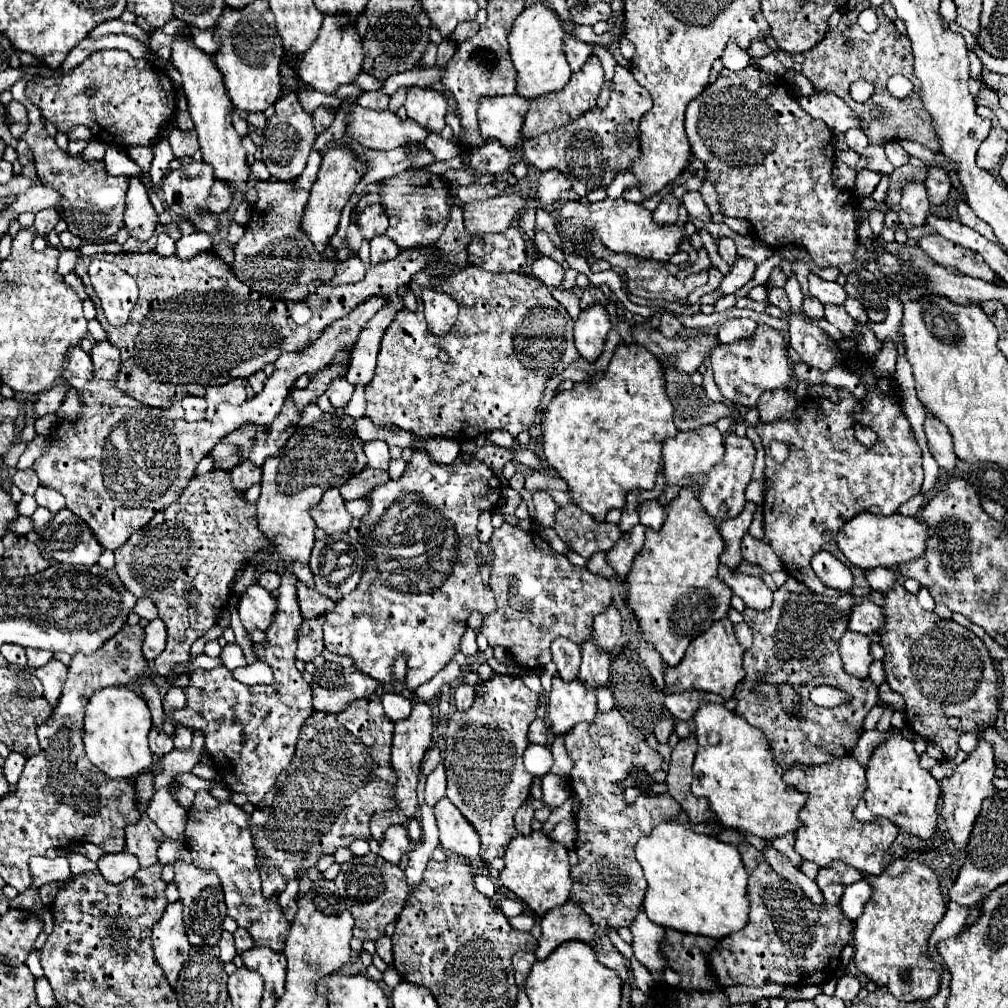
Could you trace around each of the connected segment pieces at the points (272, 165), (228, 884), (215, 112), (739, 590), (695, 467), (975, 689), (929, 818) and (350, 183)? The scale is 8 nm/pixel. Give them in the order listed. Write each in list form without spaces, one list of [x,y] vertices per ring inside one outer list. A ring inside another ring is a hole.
[[[293,93],[281,95],[275,103],[275,113],[269,119],[269,125],[263,131],[263,143],[261,143],[261,159],[265,161],[271,177],[275,181],[297,179],[305,169],[305,163],[315,139],[317,139],[317,133],[313,129],[313,117],[301,109]]]
[[[199,791],[189,809],[185,843],[191,851],[195,867],[217,873],[223,887],[227,913],[237,921],[237,925],[249,931],[255,945],[269,947],[281,953],[289,935],[289,921],[285,919],[277,899],[265,899],[261,893],[261,875],[257,867],[259,857],[251,839],[249,819],[251,815],[231,801],[219,803],[207,791]]]
[[[185,35],[175,37],[171,63],[183,75],[183,91],[185,91],[185,97],[189,103],[189,115],[191,115],[191,119],[195,123],[195,131],[199,135],[203,161],[213,167],[215,179],[231,183],[233,195],[237,195],[239,191],[245,191],[251,169],[245,161],[245,149],[241,145],[241,137],[237,135],[237,131],[231,125],[233,103],[227,97],[227,91],[223,85],[223,75],[215,67],[211,55],[199,51]]]
[[[719,565],[719,573],[717,577],[731,587],[731,591],[735,595],[739,595],[747,607],[757,609],[757,611],[765,611],[771,607],[773,603],[773,593],[767,589],[767,585],[763,583],[761,577],[755,575],[747,575],[741,573],[737,569],[729,569],[725,565]]]
[[[705,425],[695,431],[679,431],[679,435],[665,439],[663,443],[663,473],[665,481],[675,485],[689,481],[693,475],[705,475],[713,465],[723,459],[723,435],[715,425]]]
[[[895,581],[893,589],[885,593],[885,603],[881,605],[881,609],[885,617],[885,627],[877,631],[877,635],[881,647],[885,649],[885,683],[891,687],[891,691],[899,693],[905,699],[905,723],[923,739],[939,745],[947,759],[953,759],[959,753],[957,739],[961,733],[975,731],[977,727],[995,723],[997,719],[999,675],[985,649],[985,643],[955,621],[943,621],[935,613],[921,609],[917,597],[909,593],[899,581]],[[951,717],[959,717],[959,729],[949,727]]]
[[[895,733],[885,745],[877,747],[867,767],[867,789],[855,807],[855,817],[861,823],[871,823],[879,817],[889,819],[899,829],[919,839],[929,839],[937,831],[937,801],[939,783],[933,775],[919,765],[913,743]]]
[[[331,147],[323,153],[323,161],[321,161],[321,169],[317,173],[317,179],[309,191],[309,201],[305,205],[303,211],[303,221],[301,221],[301,229],[305,231],[307,239],[313,243],[313,247],[317,247],[317,251],[323,251],[331,237],[337,233],[339,227],[339,219],[341,219],[341,211],[347,205],[349,197],[353,195],[355,187],[359,185],[361,177],[363,177],[363,163],[351,153],[349,147]]]

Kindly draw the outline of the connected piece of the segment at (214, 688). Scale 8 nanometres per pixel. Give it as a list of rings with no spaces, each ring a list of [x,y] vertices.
[[[281,573],[277,597],[279,609],[273,625],[265,631],[265,643],[253,643],[255,657],[271,667],[273,683],[245,687],[225,666],[211,671],[195,669],[189,675],[187,705],[173,713],[177,723],[193,727],[205,735],[205,749],[213,759],[215,771],[219,769],[217,773],[221,775],[223,785],[233,793],[247,795],[247,801],[253,805],[263,799],[263,795],[275,785],[277,775],[291,763],[299,729],[313,713],[311,687],[295,667],[297,631],[303,623],[295,583],[297,579],[293,579],[291,573]]]

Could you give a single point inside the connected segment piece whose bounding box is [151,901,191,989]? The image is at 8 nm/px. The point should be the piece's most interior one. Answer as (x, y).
(170, 946)

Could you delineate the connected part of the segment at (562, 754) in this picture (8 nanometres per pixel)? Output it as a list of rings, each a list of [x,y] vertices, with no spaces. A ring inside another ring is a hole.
[[[563,737],[561,739],[553,739],[551,741],[551,753],[553,753],[553,767],[551,767],[551,773],[555,775],[561,775],[563,779],[569,779],[569,773],[571,773],[571,767],[573,767],[573,761],[569,759],[567,751],[565,751],[565,745],[563,745]]]

